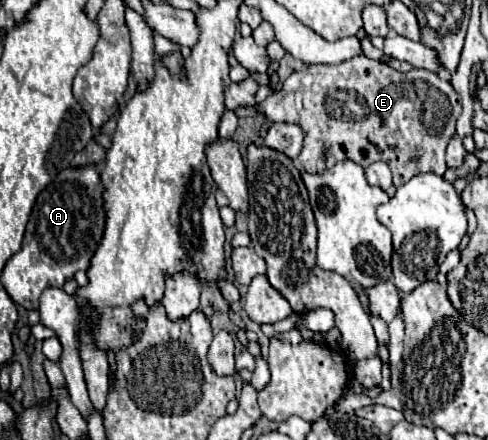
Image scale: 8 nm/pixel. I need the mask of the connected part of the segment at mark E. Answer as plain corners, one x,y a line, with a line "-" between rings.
359,55
339,65
307,65
305,69
291,73
283,87
259,105
259,113
267,115
271,121
297,123
303,129
303,149
297,157
301,171
323,173
323,169
345,159
351,159
361,167
383,161
393,171
393,185
401,187
419,173
445,173
445,149
447,141
455,135
453,129
461,115
461,97
447,77
439,77
425,69
401,73
387,63

